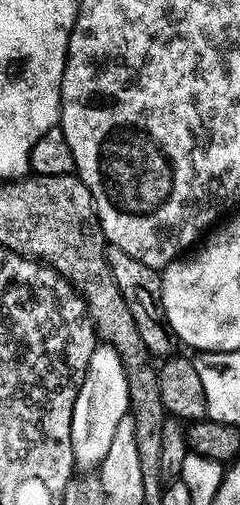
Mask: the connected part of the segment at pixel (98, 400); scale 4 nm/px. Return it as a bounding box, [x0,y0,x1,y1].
[71,344,130,472]

